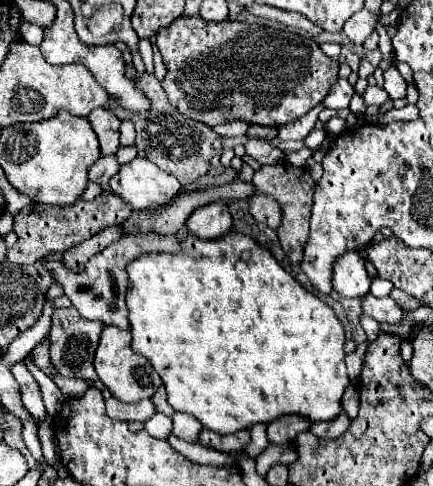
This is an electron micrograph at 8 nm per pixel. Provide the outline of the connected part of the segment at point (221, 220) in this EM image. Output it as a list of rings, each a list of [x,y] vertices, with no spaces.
[[[213,202],[207,206],[197,208],[191,218],[187,220],[187,230],[197,234],[201,240],[221,238],[233,228],[233,216],[225,202]]]

